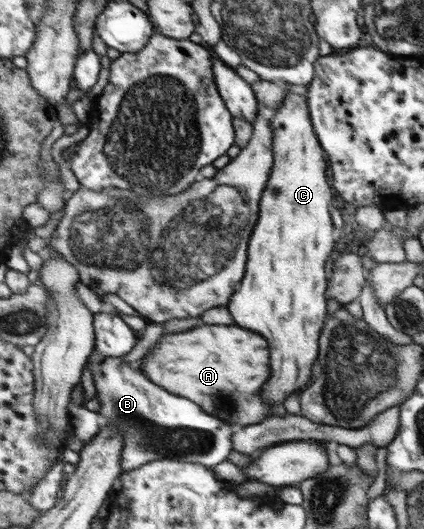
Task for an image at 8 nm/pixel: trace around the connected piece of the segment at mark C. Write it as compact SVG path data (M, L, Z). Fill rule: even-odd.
M289 91L271 118L273 125L273 173L259 202L258 225L254 237L249 238L247 250L247 272L239 283L239 290L226 307L235 324L263 334L271 342L271 378L267 380L267 390L263 398L271 408L283 404L283 400L295 392L303 390L311 376L311 364L317 358L317 342L321 328L327 318L325 310L325 290L327 276L325 264L335 246L333 222L329 216L329 202L333 198L331 188L325 178L325 158L319 140L311 128L310 110L307 110L305 96Z

